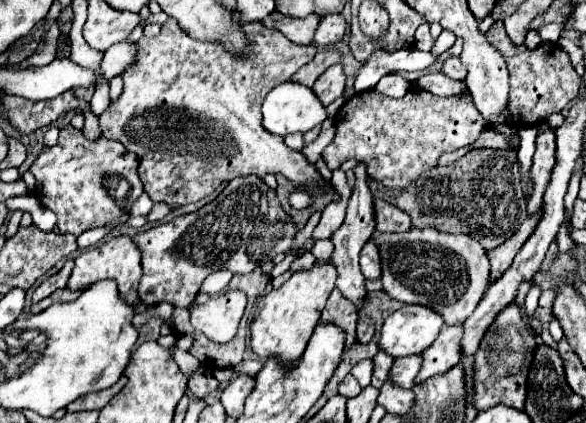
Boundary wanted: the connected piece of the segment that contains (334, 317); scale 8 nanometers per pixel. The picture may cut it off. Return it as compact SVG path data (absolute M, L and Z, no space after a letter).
M335 291L325 309L323 309L323 323L333 323L345 331L345 349L349 349L355 343L355 325L357 325L357 309L349 299L341 295L341 291Z

